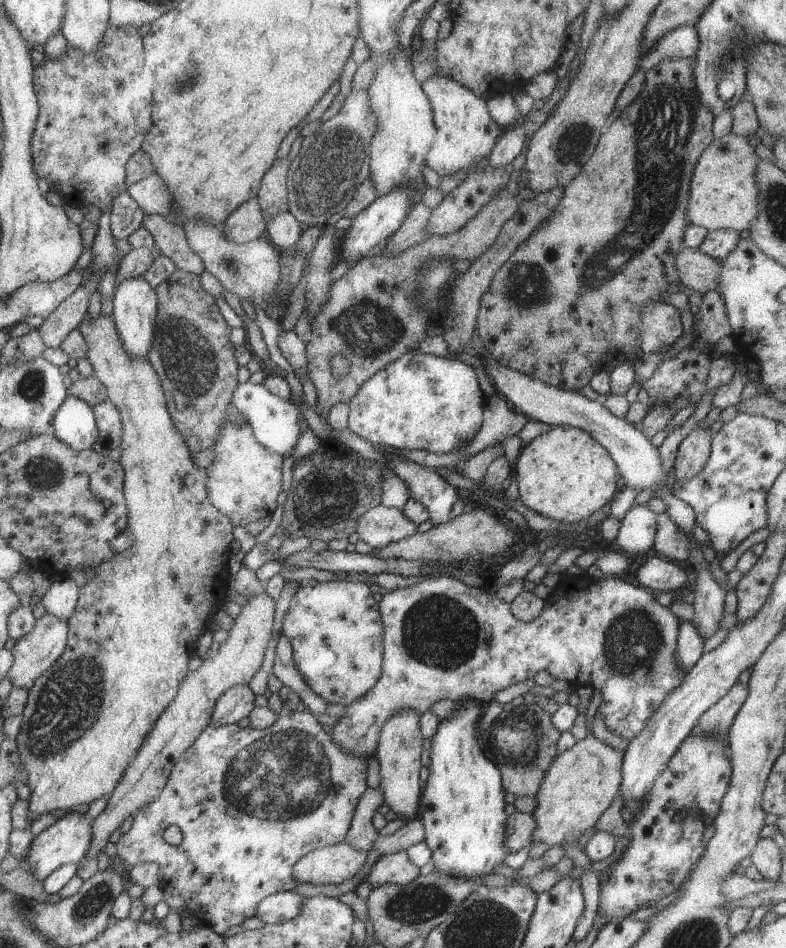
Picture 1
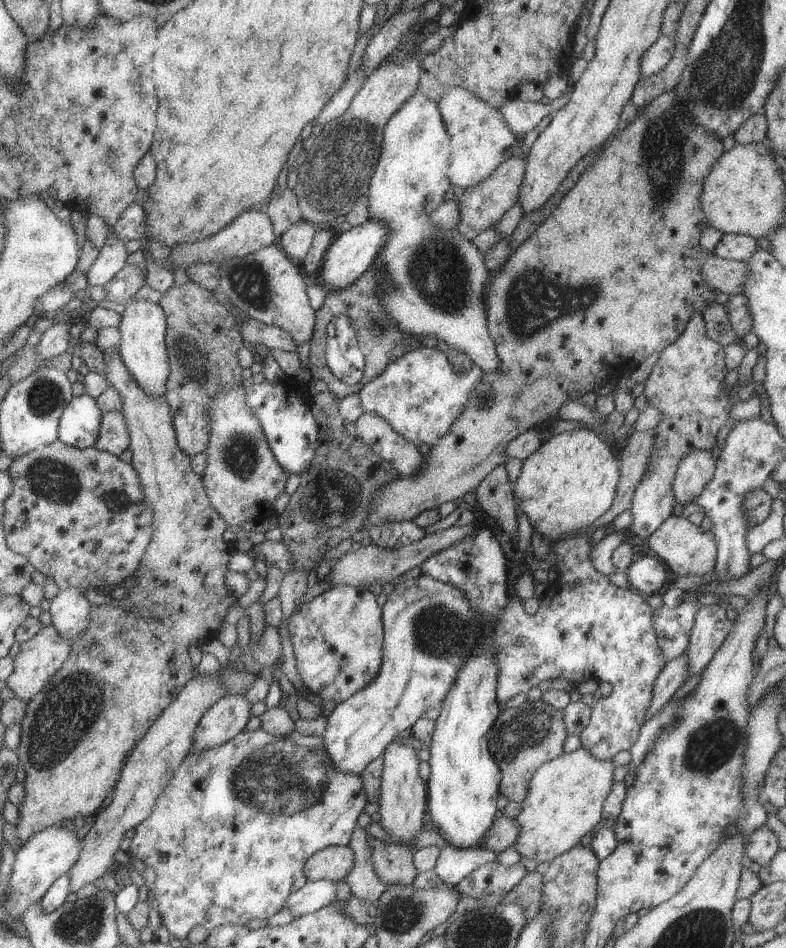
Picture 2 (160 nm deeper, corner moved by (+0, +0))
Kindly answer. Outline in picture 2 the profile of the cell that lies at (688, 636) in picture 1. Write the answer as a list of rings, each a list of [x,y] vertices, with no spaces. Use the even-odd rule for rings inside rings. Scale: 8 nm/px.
[[[686,653],[679,658],[668,661],[662,667],[653,684],[652,698],[645,712],[645,722],[668,703],[674,696],[674,692],[686,682],[689,676],[688,667]]]

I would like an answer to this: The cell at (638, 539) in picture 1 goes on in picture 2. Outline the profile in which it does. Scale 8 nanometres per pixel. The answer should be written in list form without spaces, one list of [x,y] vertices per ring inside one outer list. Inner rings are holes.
[[[701,314],[692,317],[684,332],[667,346],[643,382],[646,402],[658,410],[661,419],[654,428],[653,449],[646,470],[633,494],[630,508],[633,521],[630,531],[642,538],[650,536],[670,515],[676,505],[673,482],[679,462],[692,449],[711,452],[716,434],[731,419],[737,398],[731,397],[725,378],[729,368],[725,361],[725,346],[706,335]]]

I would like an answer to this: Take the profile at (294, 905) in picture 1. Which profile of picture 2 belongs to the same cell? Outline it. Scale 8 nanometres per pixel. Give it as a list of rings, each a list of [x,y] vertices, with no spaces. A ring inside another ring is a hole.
[[[320,879],[308,880],[302,889],[296,890],[287,899],[285,909],[294,916],[301,917],[308,913],[315,913],[321,908],[337,901],[338,882]]]

